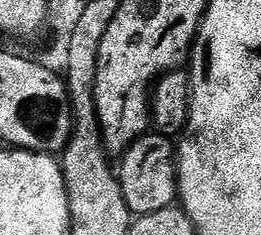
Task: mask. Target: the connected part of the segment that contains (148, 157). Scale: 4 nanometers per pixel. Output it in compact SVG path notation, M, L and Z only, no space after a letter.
M148 133L132 143L121 156L123 164L117 167L117 176L125 205L132 216L157 213L172 206L179 194L177 174L177 147L166 135Z

